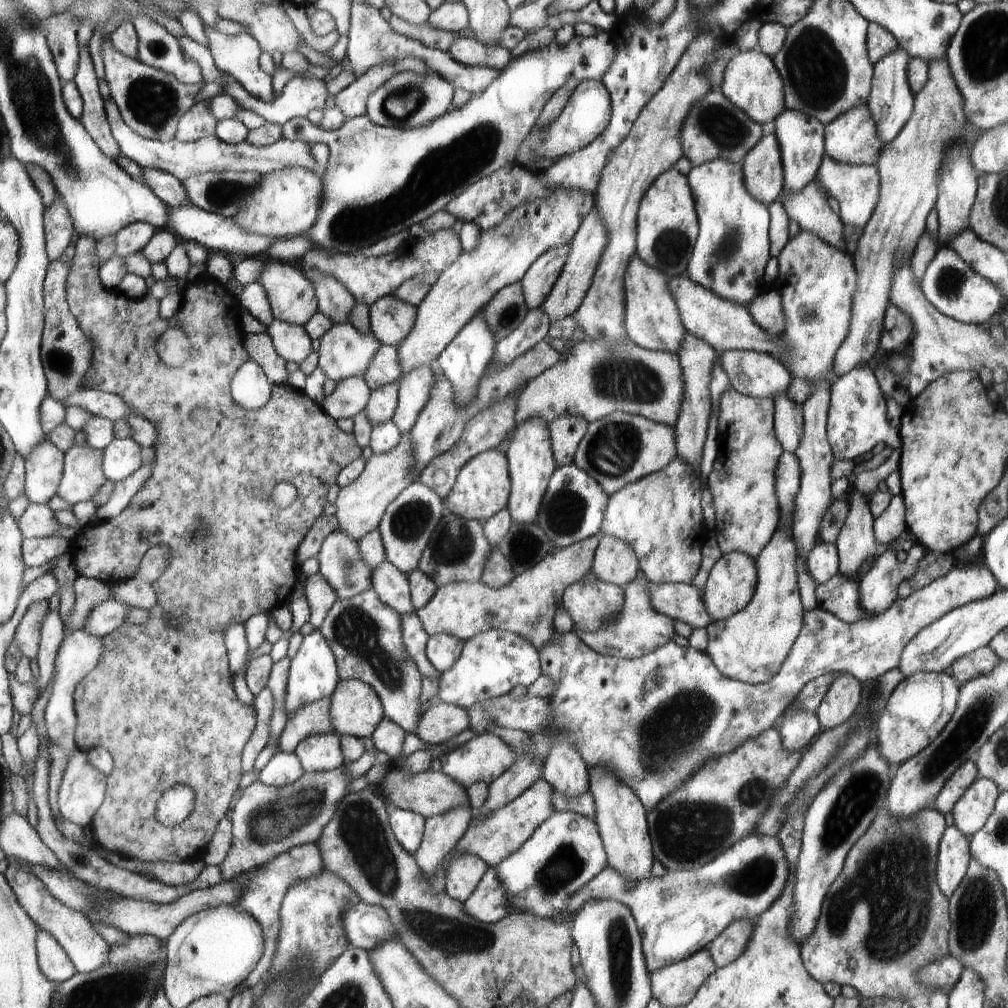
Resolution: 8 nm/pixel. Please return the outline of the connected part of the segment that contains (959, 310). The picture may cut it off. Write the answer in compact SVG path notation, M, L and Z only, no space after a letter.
M940 246L936 257L927 266L921 278L921 291L943 315L962 321L985 326L1000 310L1003 294L987 278L973 267L950 246Z

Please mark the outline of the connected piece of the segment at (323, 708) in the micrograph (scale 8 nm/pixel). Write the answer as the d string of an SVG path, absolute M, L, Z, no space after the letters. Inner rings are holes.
M330 697L312 701L310 704L302 703L286 721L279 736L279 750L295 752L300 742L313 734L334 733L330 708Z

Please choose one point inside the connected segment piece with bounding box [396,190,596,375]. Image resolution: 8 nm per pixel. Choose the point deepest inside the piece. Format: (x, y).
(504, 254)

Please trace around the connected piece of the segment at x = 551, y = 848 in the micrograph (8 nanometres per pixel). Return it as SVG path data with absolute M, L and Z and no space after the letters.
M555 811L535 830L534 836L520 850L494 868L509 894L509 899L517 908L516 913L532 913L537 917L552 919L556 912L561 914L564 911L568 896L602 873L607 865L608 854L595 819L576 811Z

